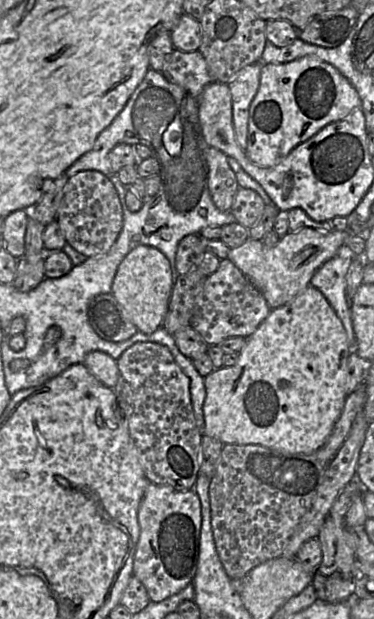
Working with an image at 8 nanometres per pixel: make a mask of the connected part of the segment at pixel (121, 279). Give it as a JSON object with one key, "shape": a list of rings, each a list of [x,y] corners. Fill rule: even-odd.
{"shape":[[[139,245],[120,263],[112,284],[112,294],[138,331],[152,334],[163,325],[174,283],[167,257],[153,246]]]}

